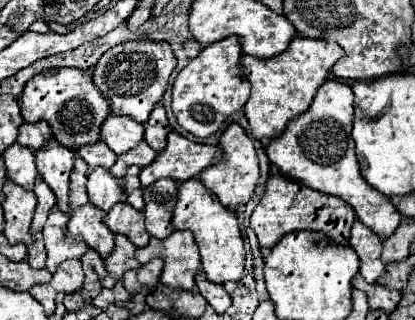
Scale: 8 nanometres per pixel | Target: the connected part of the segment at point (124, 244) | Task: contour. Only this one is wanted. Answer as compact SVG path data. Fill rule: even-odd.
M116 234L114 242L116 242L116 246L114 246L112 254L104 260L104 266L106 266L108 274L106 274L106 278L102 280L102 286L106 286L106 288L112 288L118 280L122 280L122 274L124 274L126 270L136 270L136 268L142 266L142 264L134 258L136 246L134 246L128 238L124 238L122 234Z

